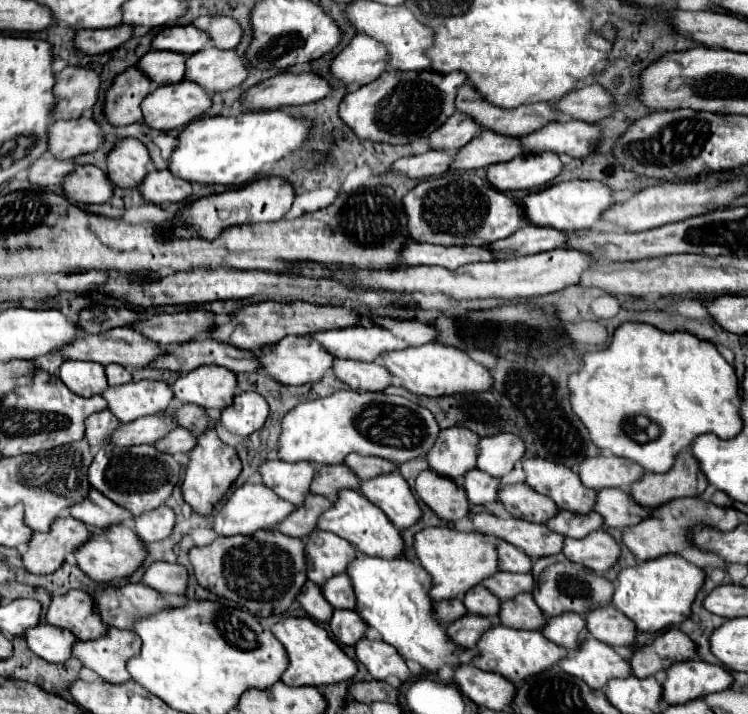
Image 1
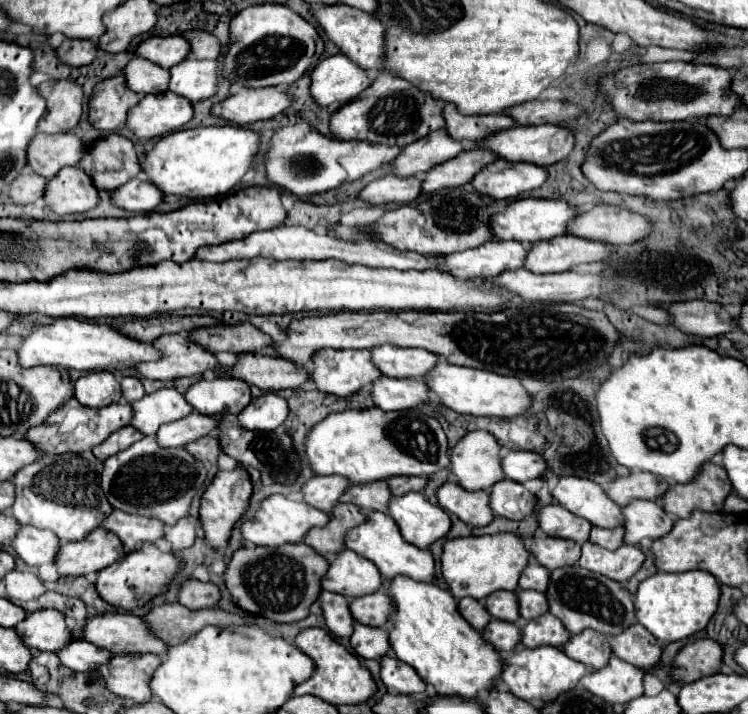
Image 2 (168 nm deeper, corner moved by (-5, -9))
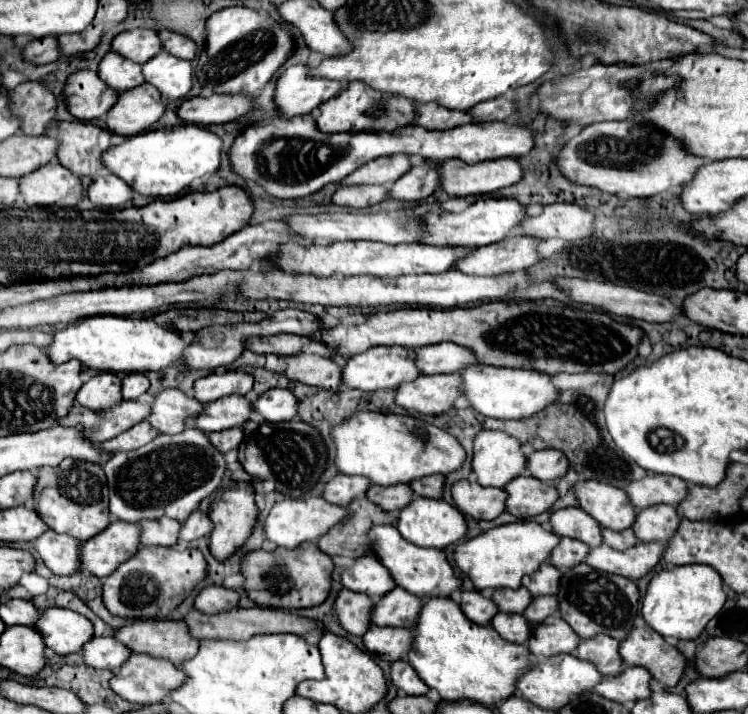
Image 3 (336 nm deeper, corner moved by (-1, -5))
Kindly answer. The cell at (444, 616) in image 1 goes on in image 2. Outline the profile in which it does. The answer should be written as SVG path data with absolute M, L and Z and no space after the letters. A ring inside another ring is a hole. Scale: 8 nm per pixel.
M463 598L463 600L459 602L459 612L461 612L461 616L463 616L477 632L481 632L481 630L487 626L487 622L491 620L491 616L487 614L485 606L483 606L481 602L473 600L473 598Z

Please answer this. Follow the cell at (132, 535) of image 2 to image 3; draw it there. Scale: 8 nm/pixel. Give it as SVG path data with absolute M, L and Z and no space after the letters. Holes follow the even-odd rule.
M159 518L159 520L143 520L139 524L143 528L141 534L143 546L175 546L179 540L181 524L177 520Z

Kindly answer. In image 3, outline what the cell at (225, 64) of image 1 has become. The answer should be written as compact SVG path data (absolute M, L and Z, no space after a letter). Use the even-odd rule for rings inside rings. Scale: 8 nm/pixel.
M159 52L143 64L145 82L153 84L167 100L181 100L191 90L193 68L187 60Z

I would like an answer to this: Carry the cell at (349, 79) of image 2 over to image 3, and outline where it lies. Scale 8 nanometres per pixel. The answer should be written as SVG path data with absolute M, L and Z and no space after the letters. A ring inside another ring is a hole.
M291 66L283 70L275 86L275 108L281 118L311 114L325 100L341 90L343 82L309 78L307 66Z

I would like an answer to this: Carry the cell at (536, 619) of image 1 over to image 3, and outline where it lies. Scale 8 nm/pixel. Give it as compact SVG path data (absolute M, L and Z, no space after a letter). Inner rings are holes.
M555 614L535 626L527 648L537 658L549 658L555 654L575 654L579 642L581 638L573 632L573 628L559 614Z

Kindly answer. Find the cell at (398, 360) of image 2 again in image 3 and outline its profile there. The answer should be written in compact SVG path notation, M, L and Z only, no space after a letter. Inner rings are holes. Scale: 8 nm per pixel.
M459 344L415 348L415 362L423 374L453 374L467 368L467 364L477 364L469 348L461 348Z

